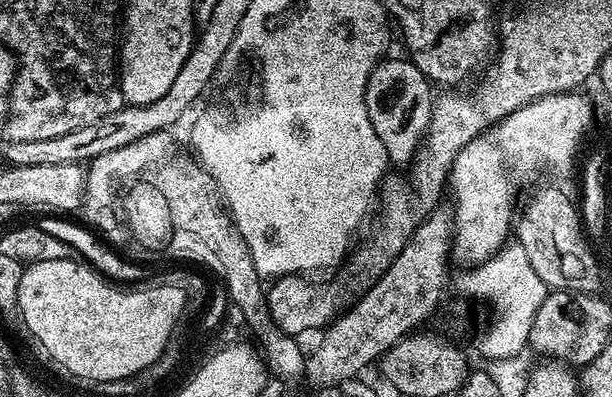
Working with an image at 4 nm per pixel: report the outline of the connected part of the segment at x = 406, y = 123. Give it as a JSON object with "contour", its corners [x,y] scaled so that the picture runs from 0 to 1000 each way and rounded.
{"contour":[[[654,144],[641,154],[627,149],[613,166],[596,219],[596,270],[603,280],[603,310],[609,310],[609,330],[616,330],[616,350],[629,360],[634,408],[641,418],[663,421],[676,406],[678,383],[698,340],[704,307],[708,214],[670,149]]]}

